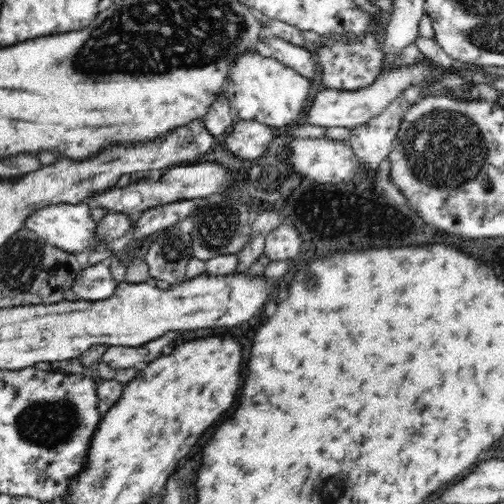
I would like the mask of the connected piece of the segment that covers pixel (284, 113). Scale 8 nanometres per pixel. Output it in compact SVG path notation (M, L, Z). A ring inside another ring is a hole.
M248 52L238 56L232 64L224 95L232 101L239 119L252 119L279 131L285 126L290 129L303 123L314 87L307 78L276 59L264 57L262 53Z

